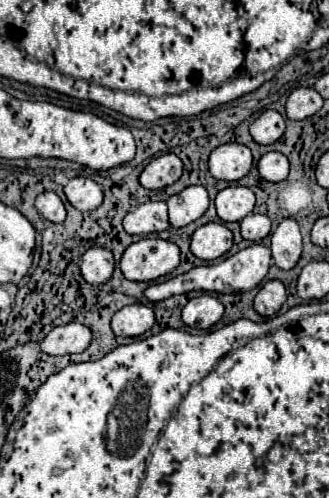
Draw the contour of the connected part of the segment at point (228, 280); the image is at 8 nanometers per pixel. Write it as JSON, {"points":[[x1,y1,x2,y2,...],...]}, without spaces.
{"points":[[253,243,245,249,241,249,239,253,235,253,233,257,215,263,215,265,207,265,207,267,193,267,189,273,181,273,177,277,165,279,161,283,153,283,145,289,145,297,149,301,163,301,167,297,173,295,181,295,187,291,215,291,215,293,243,293,243,291,251,291,255,289,267,275,271,267,271,249,261,245,261,243]]}

